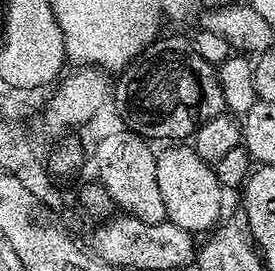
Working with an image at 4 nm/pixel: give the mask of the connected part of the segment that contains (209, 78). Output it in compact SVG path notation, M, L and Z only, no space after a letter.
M180 35L157 38L148 44L114 83L114 103L125 128L149 141L184 141L204 123L225 110L217 68L194 50L176 51L186 43Z

